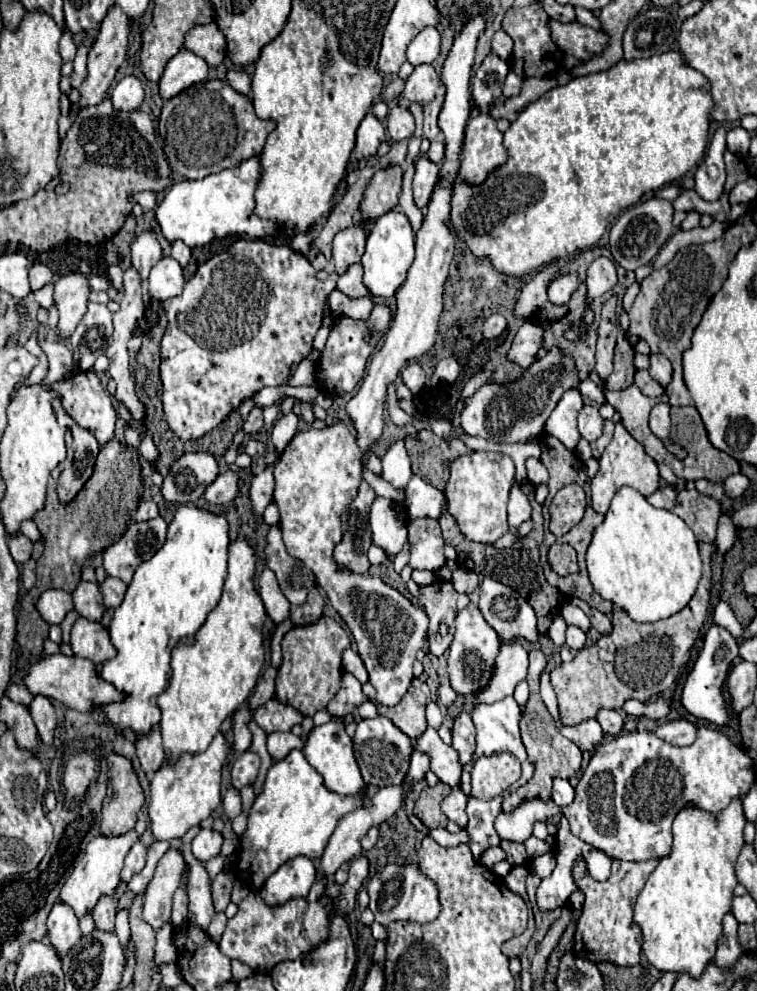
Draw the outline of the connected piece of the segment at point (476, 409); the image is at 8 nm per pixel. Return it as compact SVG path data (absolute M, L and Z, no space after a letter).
M551 349L529 369L525 369L517 381L509 385L491 383L477 389L461 413L461 427L467 435L497 443L527 443L539 439L543 433L543 423L549 419L561 395L577 385L579 377L573 359L561 355L559 349Z

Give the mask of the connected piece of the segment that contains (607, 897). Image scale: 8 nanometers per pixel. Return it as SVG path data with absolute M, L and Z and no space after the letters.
M657 859L613 861L611 877L603 883L591 879L581 867L575 871L575 883L585 893L583 913L575 931L575 953L595 963L611 961L615 965L637 965L641 953L641 929L633 921L633 905L647 877L657 867Z

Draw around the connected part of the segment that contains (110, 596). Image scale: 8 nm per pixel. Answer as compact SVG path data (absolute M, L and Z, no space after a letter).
M107 577L103 583L101 583L101 593L103 593L103 601L105 601L105 607L107 609L117 609L125 597L125 591L127 591L127 585L117 579L117 577Z

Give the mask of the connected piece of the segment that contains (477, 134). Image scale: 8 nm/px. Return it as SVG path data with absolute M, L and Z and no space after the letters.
M481 111L467 123L459 179L469 185L483 185L487 175L503 163L507 163L503 133L497 129L491 115Z

